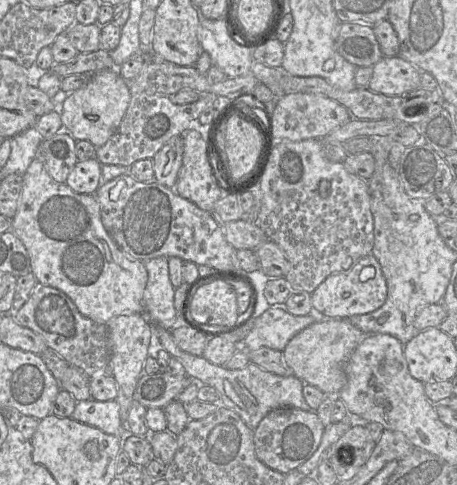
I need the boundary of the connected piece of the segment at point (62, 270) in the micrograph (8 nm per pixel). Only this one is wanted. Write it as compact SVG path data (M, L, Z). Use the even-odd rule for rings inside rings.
M36 158L22 178L22 194L17 211L11 218L10 231L25 246L30 257L31 272L37 282L64 292L82 315L100 323L107 323L121 314L144 313L143 295L148 281L145 263L128 257L107 233L95 196L77 193L66 183L56 182Z

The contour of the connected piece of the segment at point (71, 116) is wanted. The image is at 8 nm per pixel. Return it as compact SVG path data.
M103 69L91 75L81 88L68 93L60 105L63 129L76 141L87 140L96 148L104 145L123 119L131 100L129 83L115 69Z

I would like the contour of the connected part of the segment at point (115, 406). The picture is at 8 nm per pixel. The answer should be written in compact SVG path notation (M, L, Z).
M81 400L76 403L72 419L100 429L106 434L116 436L123 442L132 435L120 418L119 404L116 400Z

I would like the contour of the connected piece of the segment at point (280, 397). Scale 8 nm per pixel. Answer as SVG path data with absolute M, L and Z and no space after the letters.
M155 326L155 329L158 331L158 337L163 348L171 357L176 357L180 361L185 369L186 376L200 385L214 387L219 393L220 405L238 414L252 430L269 412L277 408L291 407L312 411L303 397L304 382L294 375L283 377L252 363L241 369L227 369L224 366L212 364L202 356L195 356L182 351L176 345L171 330L157 326Z

